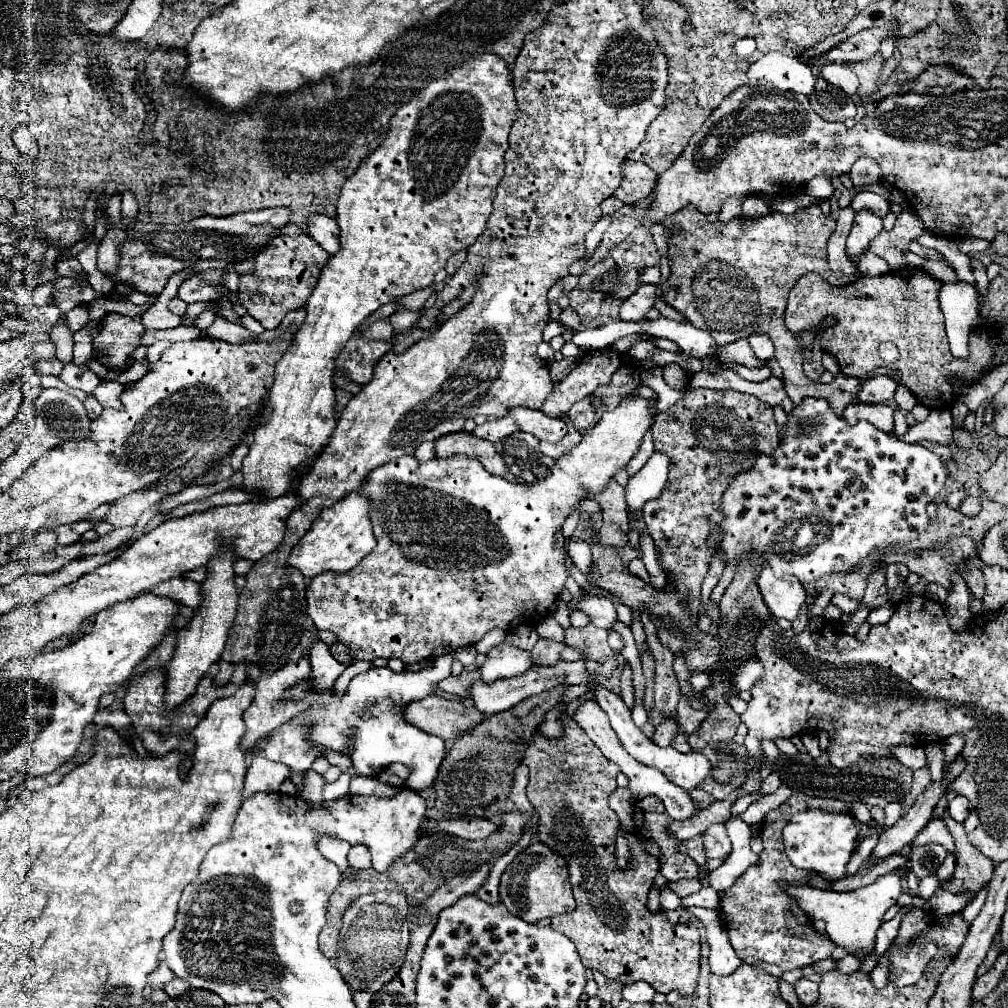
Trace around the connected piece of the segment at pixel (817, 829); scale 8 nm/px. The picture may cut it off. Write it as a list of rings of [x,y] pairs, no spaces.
[[[805,811],[791,817],[783,829],[785,853],[791,863],[799,869],[817,871],[827,881],[837,881],[845,877],[845,867],[855,849],[857,839],[857,821],[851,813],[827,813],[827,811]]]

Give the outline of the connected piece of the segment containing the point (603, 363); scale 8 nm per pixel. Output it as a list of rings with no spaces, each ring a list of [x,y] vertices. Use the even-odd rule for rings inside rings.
[[[613,347],[595,349],[593,353],[585,353],[585,355],[579,359],[577,367],[575,367],[561,383],[557,383],[557,385],[553,387],[553,391],[551,391],[551,395],[545,399],[545,405],[541,407],[541,411],[543,411],[547,417],[567,421],[567,413],[569,413],[571,405],[577,403],[577,401],[581,401],[583,397],[589,397],[589,393],[593,393],[597,387],[607,385],[607,383],[611,381],[611,375],[613,375],[615,371],[619,371],[619,369],[625,365],[625,361],[629,361],[629,359],[627,359],[627,353],[619,353],[619,351],[613,349]]]

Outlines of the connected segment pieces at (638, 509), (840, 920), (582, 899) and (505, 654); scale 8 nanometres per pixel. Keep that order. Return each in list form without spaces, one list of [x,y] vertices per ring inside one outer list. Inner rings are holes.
[[[655,451],[649,461],[629,477],[625,485],[627,505],[631,509],[631,529],[637,533],[649,533],[643,523],[643,505],[645,501],[661,497],[669,473],[669,457],[661,451]]]
[[[887,873],[879,877],[875,883],[847,891],[847,893],[837,893],[837,891],[823,891],[815,889],[811,885],[803,887],[791,887],[789,893],[801,903],[805,913],[811,919],[823,919],[827,923],[827,935],[841,947],[847,947],[849,953],[857,953],[861,957],[873,953],[875,949],[875,933],[879,925],[883,923],[885,911],[897,903],[897,897],[903,893],[901,891],[901,881],[895,873]]]
[[[567,713],[561,715],[561,723],[563,723],[563,737],[559,737],[559,739],[547,739],[547,737],[543,737],[541,733],[537,733],[537,735],[531,739],[531,743],[529,743],[529,747],[527,747],[527,753],[525,753],[525,765],[529,767],[527,797],[529,797],[529,801],[533,803],[537,815],[539,815],[537,837],[539,837],[539,841],[541,841],[543,845],[547,845],[549,849],[553,849],[553,851],[559,853],[561,857],[565,857],[567,869],[569,869],[569,881],[571,881],[571,885],[573,885],[573,895],[575,895],[575,901],[577,901],[577,909],[575,909],[573,913],[563,913],[563,915],[559,915],[559,917],[553,917],[553,919],[551,919],[551,927],[553,927],[555,931],[561,931],[563,935],[567,935],[567,937],[575,943],[575,947],[577,947],[577,951],[579,951],[581,961],[583,961],[585,967],[597,969],[597,971],[601,971],[603,975],[607,975],[609,979],[613,979],[613,981],[621,981],[623,985],[629,985],[629,983],[635,983],[635,981],[641,979],[641,981],[647,981],[647,983],[649,983],[655,991],[659,991],[659,993],[669,993],[671,989],[675,989],[675,991],[679,991],[681,995],[691,995],[691,993],[695,991],[697,973],[699,973],[699,957],[701,957],[701,951],[699,951],[699,939],[701,939],[701,937],[699,937],[699,931],[697,931],[693,925],[687,925],[687,927],[685,927],[685,925],[671,925],[663,913],[657,913],[657,915],[649,913],[649,909],[647,909],[647,893],[649,893],[649,889],[651,889],[653,877],[659,873],[659,871],[657,871],[657,869],[659,869],[659,861],[657,861],[655,857],[643,853],[643,851],[641,851],[641,845],[637,843],[635,837],[629,837],[631,849],[633,849],[633,853],[635,853],[635,855],[633,855],[633,865],[631,865],[629,869],[625,869],[625,871],[619,871],[617,865],[613,863],[615,835],[617,835],[617,827],[619,827],[619,817],[617,817],[615,811],[609,809],[607,797],[609,797],[609,793],[617,787],[617,781],[615,781],[615,779],[617,779],[619,769],[617,769],[615,763],[611,763],[609,759],[605,759],[605,755],[597,749],[597,745],[587,737],[587,733],[585,733]],[[567,757],[577,757],[577,759],[575,759],[575,767],[571,767],[571,777],[569,777],[569,779],[567,779]]]
[[[501,643],[489,651],[487,663],[481,667],[483,681],[493,683],[497,679],[509,679],[521,673],[527,673],[533,667],[533,659],[529,651],[517,649],[509,643]]]

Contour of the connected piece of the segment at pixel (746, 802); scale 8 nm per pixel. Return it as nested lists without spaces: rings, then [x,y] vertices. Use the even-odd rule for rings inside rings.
[[[753,793],[753,795],[743,795],[743,797],[739,797],[737,801],[735,801],[735,805],[731,807],[731,813],[733,815],[741,815],[753,801],[757,801],[757,799],[761,799],[763,795],[761,793]]]

